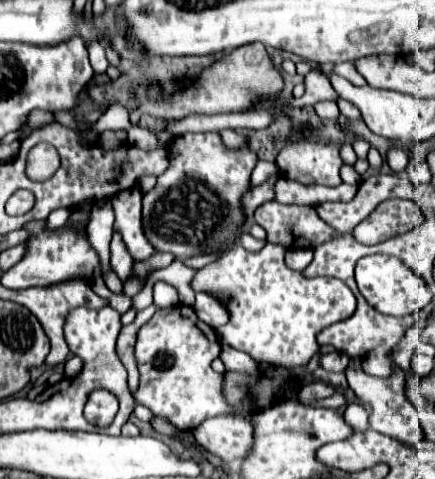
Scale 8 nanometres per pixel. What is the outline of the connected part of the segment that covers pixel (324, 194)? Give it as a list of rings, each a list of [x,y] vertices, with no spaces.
[[[282,177],[274,183],[274,201],[282,204],[298,204],[314,206],[328,201],[348,202],[354,199],[358,185],[338,185],[328,187],[323,185],[302,185],[298,181]]]

